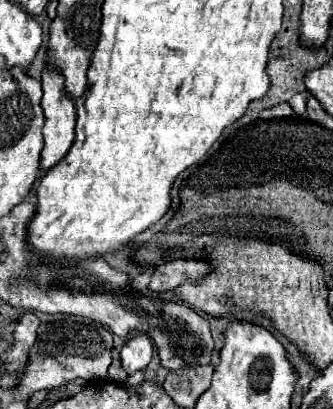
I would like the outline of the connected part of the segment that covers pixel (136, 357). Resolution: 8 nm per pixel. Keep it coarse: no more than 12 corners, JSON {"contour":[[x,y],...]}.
{"contour":[[148,335],[126,341],[122,369],[132,375],[152,361],[154,345]]}

